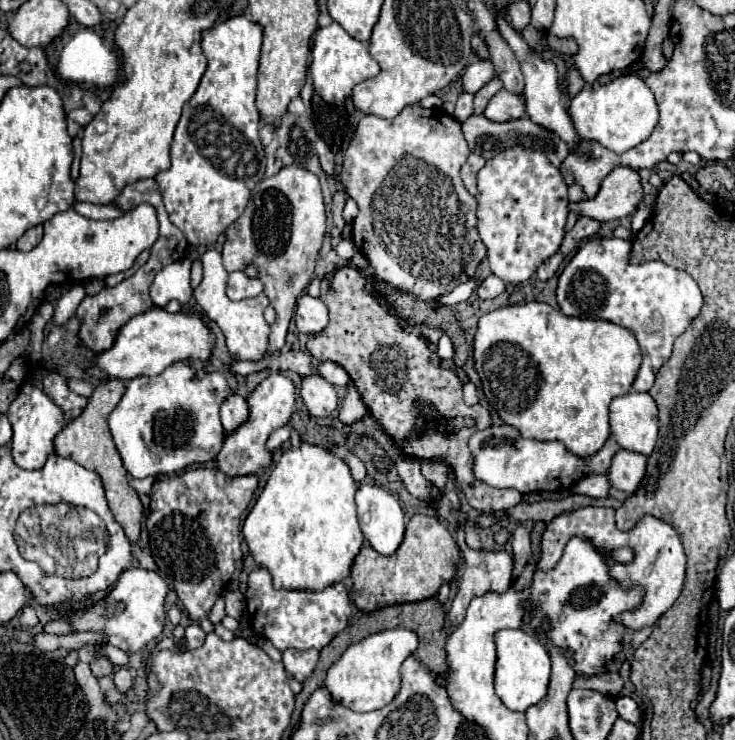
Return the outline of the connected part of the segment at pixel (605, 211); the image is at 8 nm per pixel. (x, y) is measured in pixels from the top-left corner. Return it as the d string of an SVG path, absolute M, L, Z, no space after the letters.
M616 167L610 175L604 177L600 191L592 199L574 201L568 205L568 211L578 217L590 217L600 223L622 219L636 211L642 201L640 175L628 167Z

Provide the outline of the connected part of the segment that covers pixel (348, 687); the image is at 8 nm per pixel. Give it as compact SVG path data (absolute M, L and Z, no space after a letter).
M394 627L386 631L378 631L356 645L348 647L348 651L336 661L326 675L324 687L330 691L334 701L342 703L352 711L374 711L388 705L394 695L398 695L398 687L402 681L400 667L412 657L418 649L418 635L404 627Z

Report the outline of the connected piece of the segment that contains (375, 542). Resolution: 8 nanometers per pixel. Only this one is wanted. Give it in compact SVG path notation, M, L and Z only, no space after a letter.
M360 485L356 491L358 521L366 541L382 555L392 555L404 537L404 511L400 501L382 487Z

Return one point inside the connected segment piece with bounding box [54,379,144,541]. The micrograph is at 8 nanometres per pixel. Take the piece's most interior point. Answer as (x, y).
(86, 439)

